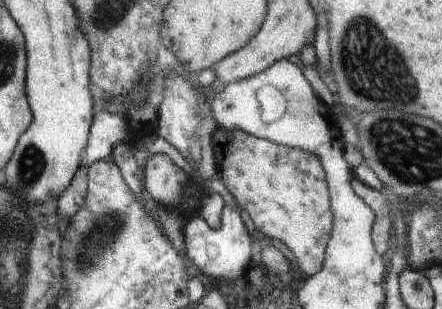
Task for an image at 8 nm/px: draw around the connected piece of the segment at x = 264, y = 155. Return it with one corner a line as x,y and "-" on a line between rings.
218,124
213,130
212,144
218,178
252,219
256,229
267,237
285,244
296,259
300,270
313,276
322,270
328,240
332,234
333,213
326,172
316,154
288,148
248,134
240,129
228,130

